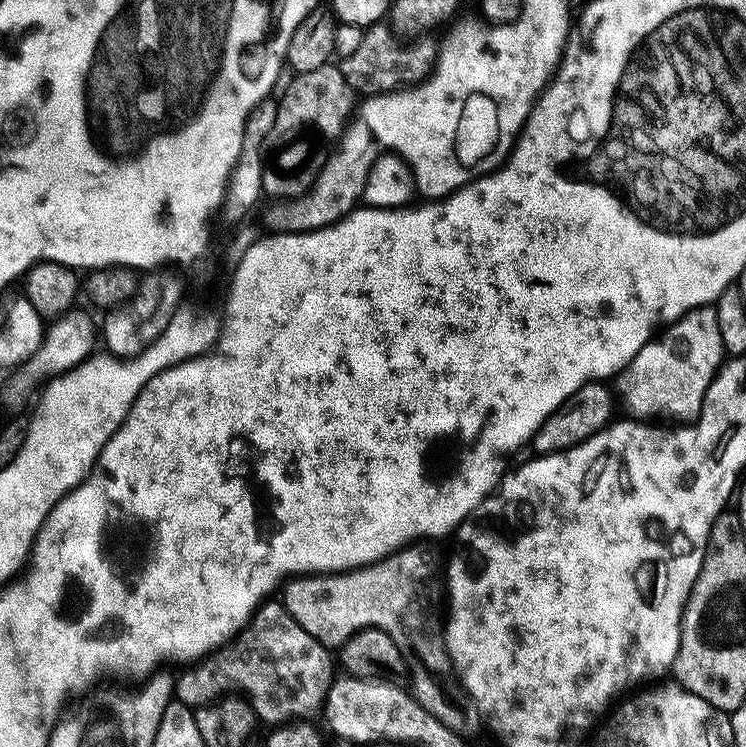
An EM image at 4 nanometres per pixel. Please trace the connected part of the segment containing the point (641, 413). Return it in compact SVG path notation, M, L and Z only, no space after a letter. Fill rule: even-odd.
M712 306L695 308L679 316L673 324L667 325L659 334L652 337L638 354L615 377L615 391L624 398L625 404L636 418L656 418L652 416L669 416L672 422L692 422L700 415L706 390L716 377L720 365L725 363L726 353L722 346L722 334L718 334L718 318Z

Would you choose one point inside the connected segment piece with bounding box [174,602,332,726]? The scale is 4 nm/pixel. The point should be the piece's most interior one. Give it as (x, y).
(284, 674)

